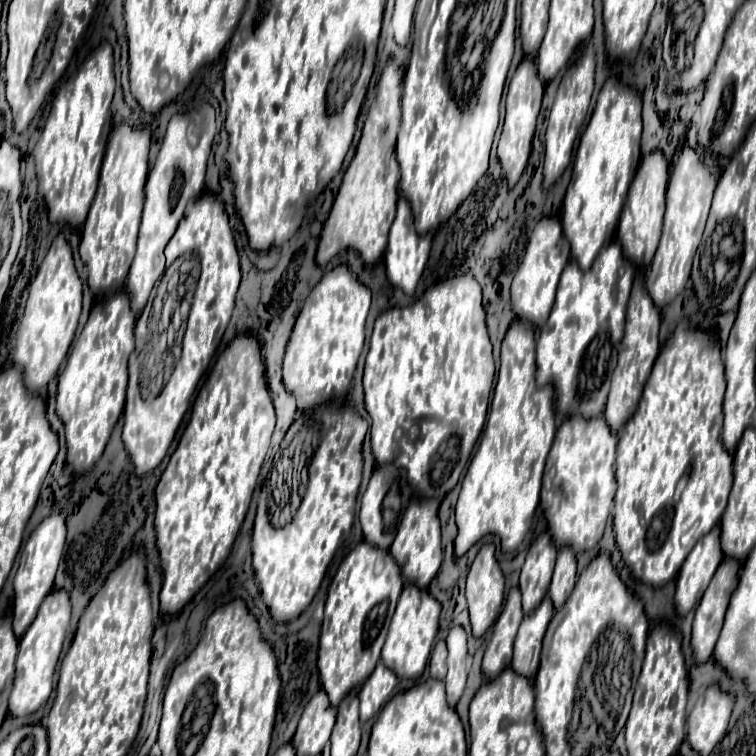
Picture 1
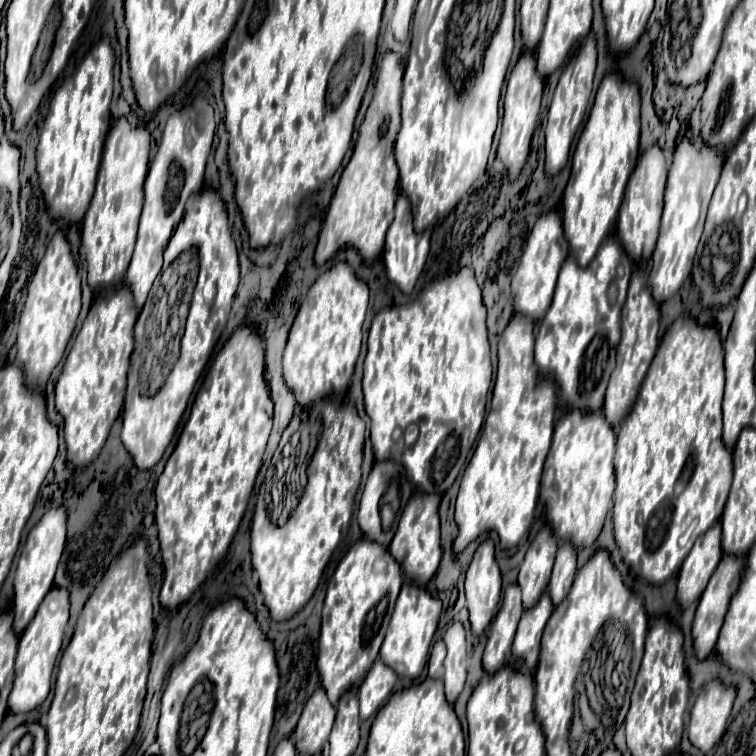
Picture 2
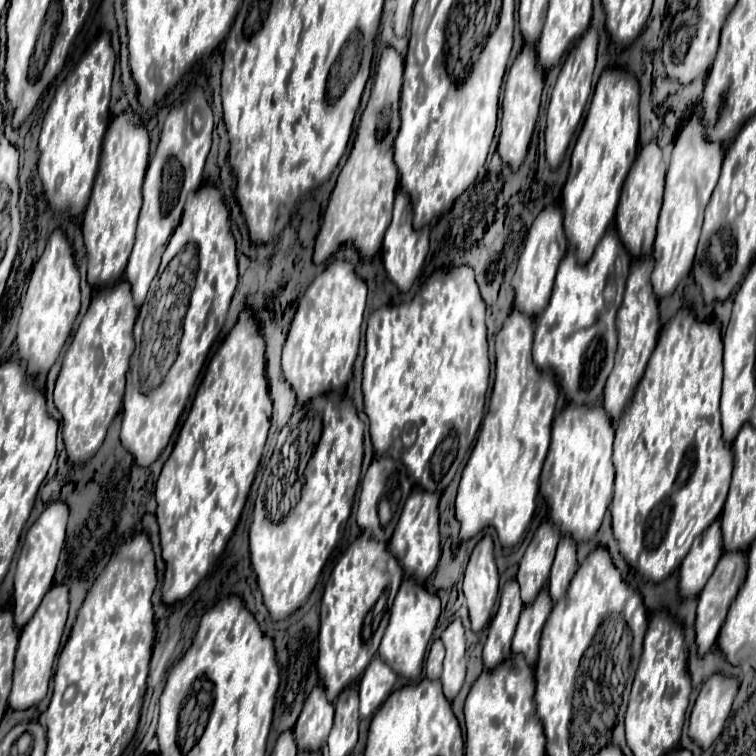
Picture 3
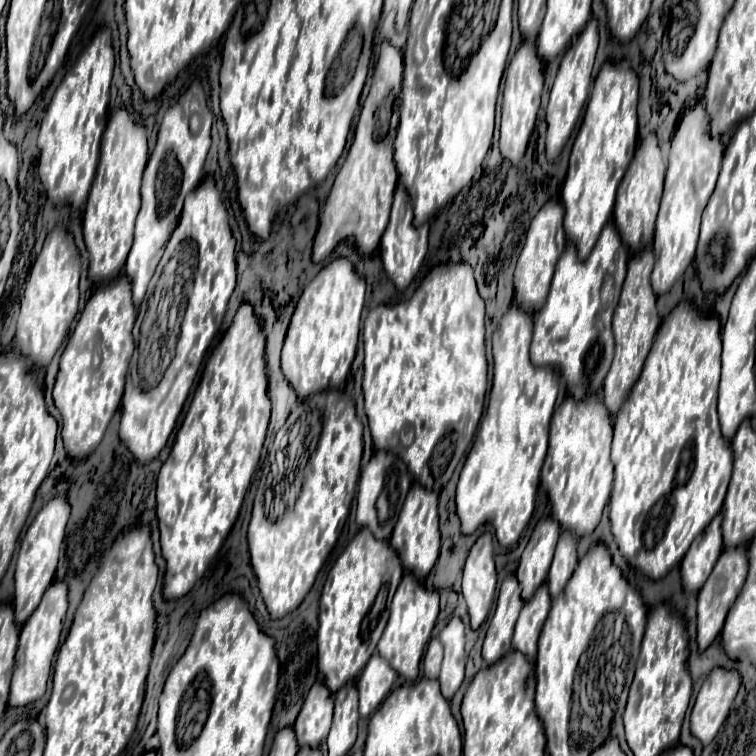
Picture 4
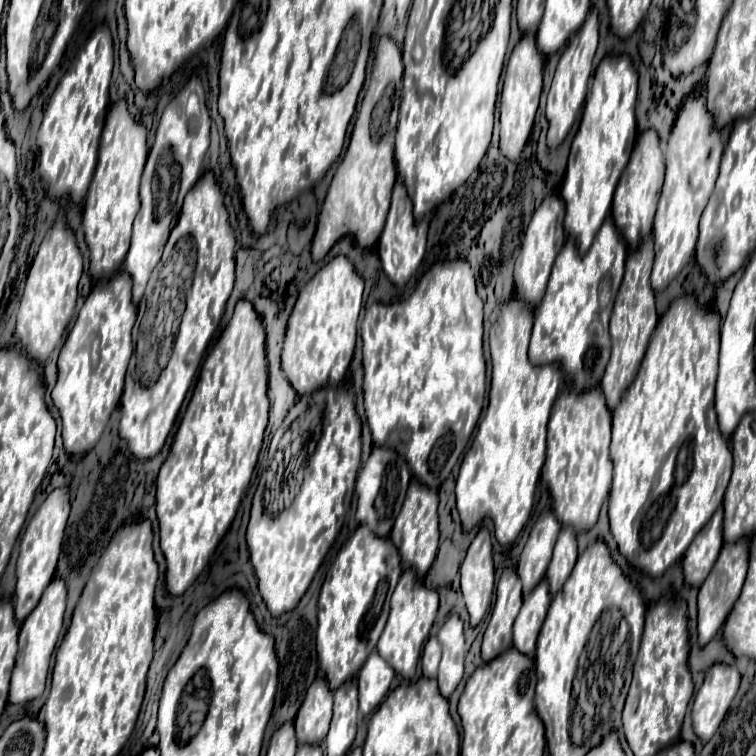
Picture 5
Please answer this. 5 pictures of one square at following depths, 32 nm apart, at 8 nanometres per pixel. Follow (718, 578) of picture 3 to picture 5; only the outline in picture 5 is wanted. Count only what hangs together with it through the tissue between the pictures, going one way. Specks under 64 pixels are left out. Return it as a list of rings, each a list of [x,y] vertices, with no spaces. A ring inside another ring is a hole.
[[[738,540],[738,544],[724,544],[710,576],[700,586],[700,592],[698,592],[698,642],[700,646],[704,646],[720,630],[734,602],[738,600],[744,578],[746,578],[746,570],[748,570],[748,556],[750,556],[750,540]]]

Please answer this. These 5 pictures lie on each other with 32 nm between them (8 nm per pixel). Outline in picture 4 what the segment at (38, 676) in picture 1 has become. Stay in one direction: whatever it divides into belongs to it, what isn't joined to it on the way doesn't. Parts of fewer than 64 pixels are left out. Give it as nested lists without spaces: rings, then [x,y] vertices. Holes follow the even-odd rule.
[[[56,580],[50,584],[46,590],[46,596],[42,596],[42,604],[32,612],[32,616],[26,620],[26,624],[20,630],[20,642],[18,642],[18,652],[16,652],[16,666],[10,686],[10,706],[26,706],[38,698],[44,696],[46,692],[46,682],[50,676],[50,666],[52,666],[52,656],[58,650],[60,642],[60,632],[62,632],[62,622],[66,616],[68,600],[66,600],[66,584]]]

